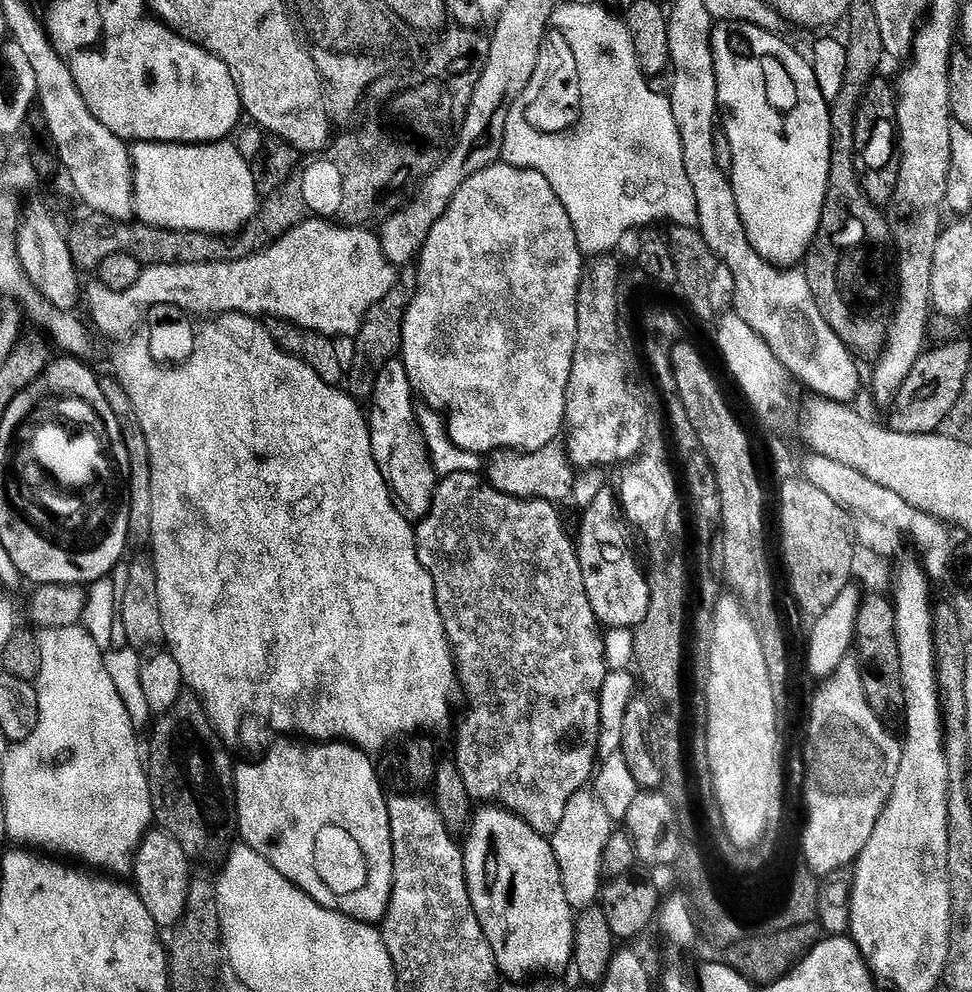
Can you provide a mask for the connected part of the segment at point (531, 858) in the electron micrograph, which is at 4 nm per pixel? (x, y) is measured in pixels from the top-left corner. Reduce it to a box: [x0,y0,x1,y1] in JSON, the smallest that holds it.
[463,806,577,976]

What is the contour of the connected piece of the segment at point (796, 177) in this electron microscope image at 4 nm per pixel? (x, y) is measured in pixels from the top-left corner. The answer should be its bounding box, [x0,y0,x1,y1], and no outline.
[715,23,832,266]

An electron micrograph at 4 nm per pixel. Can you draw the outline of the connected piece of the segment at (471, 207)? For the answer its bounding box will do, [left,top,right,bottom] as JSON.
[402,162,585,454]

